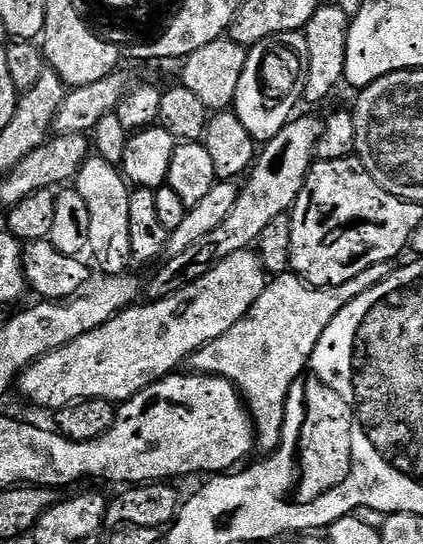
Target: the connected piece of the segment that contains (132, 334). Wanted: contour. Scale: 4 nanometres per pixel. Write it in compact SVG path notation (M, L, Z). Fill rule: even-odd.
M252 249L240 250L235 252L235 256L227 256L227 260L223 260L215 268L211 268L211 272L207 272L207 276L203 276L199 280L195 280L190 286L183 287L179 292L175 292L171 296L167 296L158 302L149 302L142 304L134 304L128 310L122 310L112 318L110 322L105 322L99 328L95 328L91 332L87 332L83 336L79 336L75 340L71 340L71 344L67 344L63 348L59 348L55 352L43 355L38 362L32 362L26 370L22 370L19 375L19 387L21 386L21 394L29 402L34 402L37 406L42 406L45 410L56 412L65 406L71 406L75 402L85 402L88 398L102 398L114 404L126 402L131 396L135 396L139 392L143 392L143 388L147 388L153 382L158 382L160 378L168 378L170 374L178 369L177 366L181 361L188 359L199 348L203 348L211 340L215 340L219 336L223 336L223 332L227 332L227 328L231 328L235 324L239 324L239 320L243 320L243 316L247 316L247 312L251 308L251 304L255 304L255 300L259 300L259 296L265 291L267 285L267 275L265 269L261 266L261 260L257 257Z

